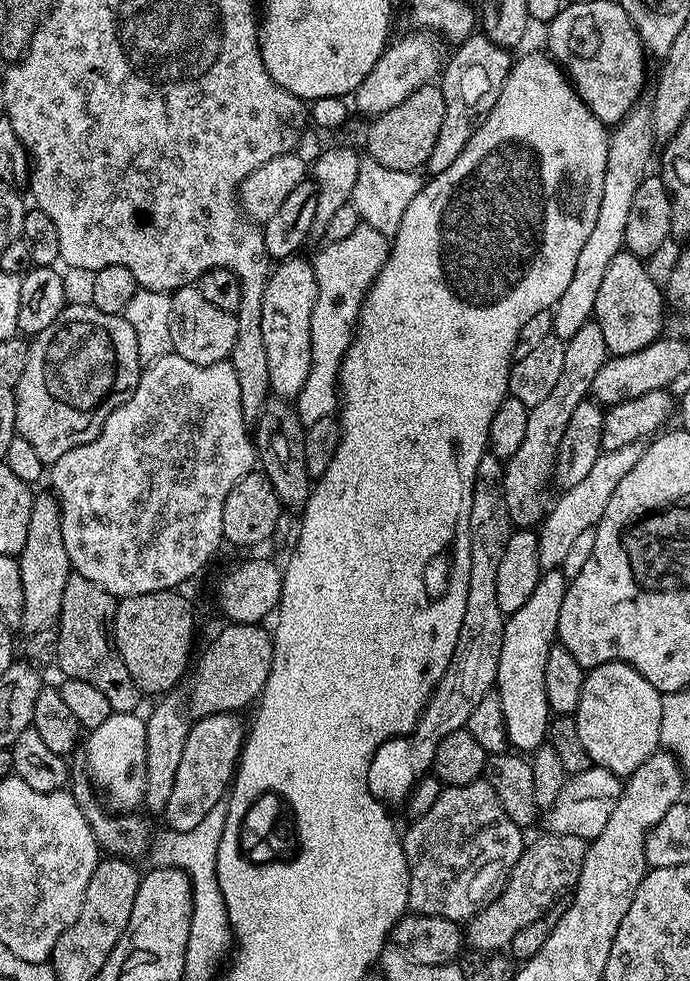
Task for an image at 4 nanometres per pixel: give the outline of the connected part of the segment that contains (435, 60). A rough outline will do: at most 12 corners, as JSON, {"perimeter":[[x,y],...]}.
{"perimeter":[[435,32],[393,39],[356,88],[375,118],[433,83],[446,63]]}

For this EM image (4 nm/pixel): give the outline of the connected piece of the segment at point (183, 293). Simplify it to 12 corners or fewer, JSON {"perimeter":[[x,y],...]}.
{"perimeter":[[199,287],[171,293],[173,352],[223,364],[238,338],[235,315]]}

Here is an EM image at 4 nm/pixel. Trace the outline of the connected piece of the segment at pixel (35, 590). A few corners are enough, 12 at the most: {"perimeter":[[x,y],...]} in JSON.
{"perimeter":[[32,498],[19,557],[25,633],[53,627],[72,563],[60,504]]}

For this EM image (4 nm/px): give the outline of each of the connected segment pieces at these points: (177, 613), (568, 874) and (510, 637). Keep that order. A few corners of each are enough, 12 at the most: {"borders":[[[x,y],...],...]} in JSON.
{"borders":[[[176,590],[122,596],[112,638],[141,693],[189,671],[196,616]],[[543,835],[498,898],[467,921],[466,944],[507,949],[575,889],[589,841]],[[545,569],[504,623],[496,691],[508,743],[534,752],[552,711],[546,661],[566,596]]]}

